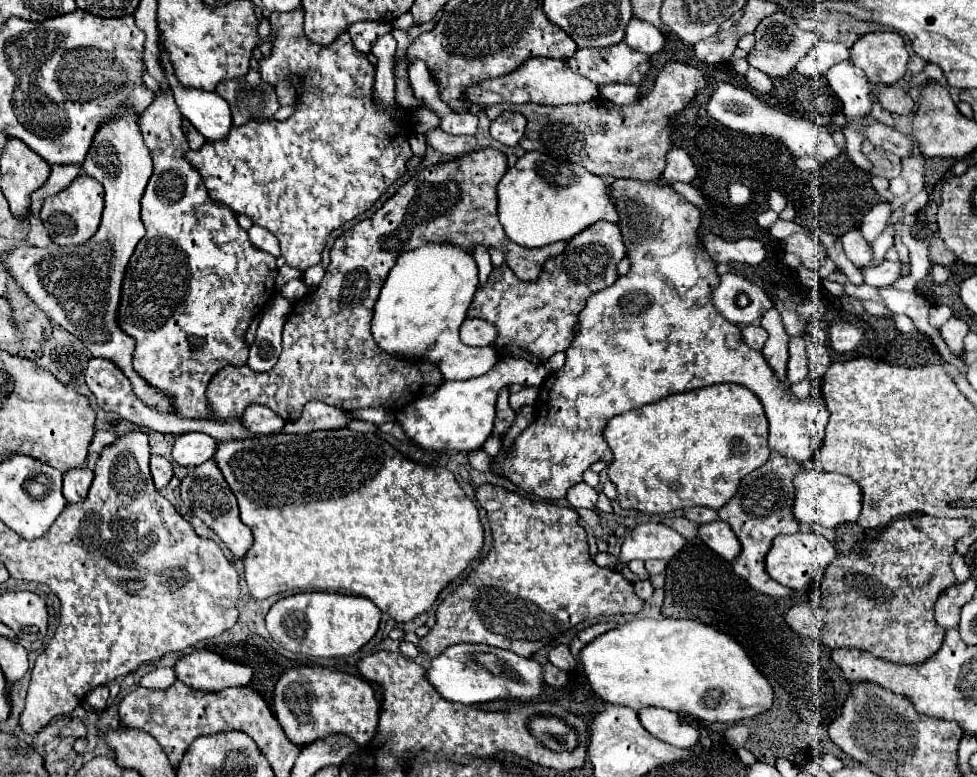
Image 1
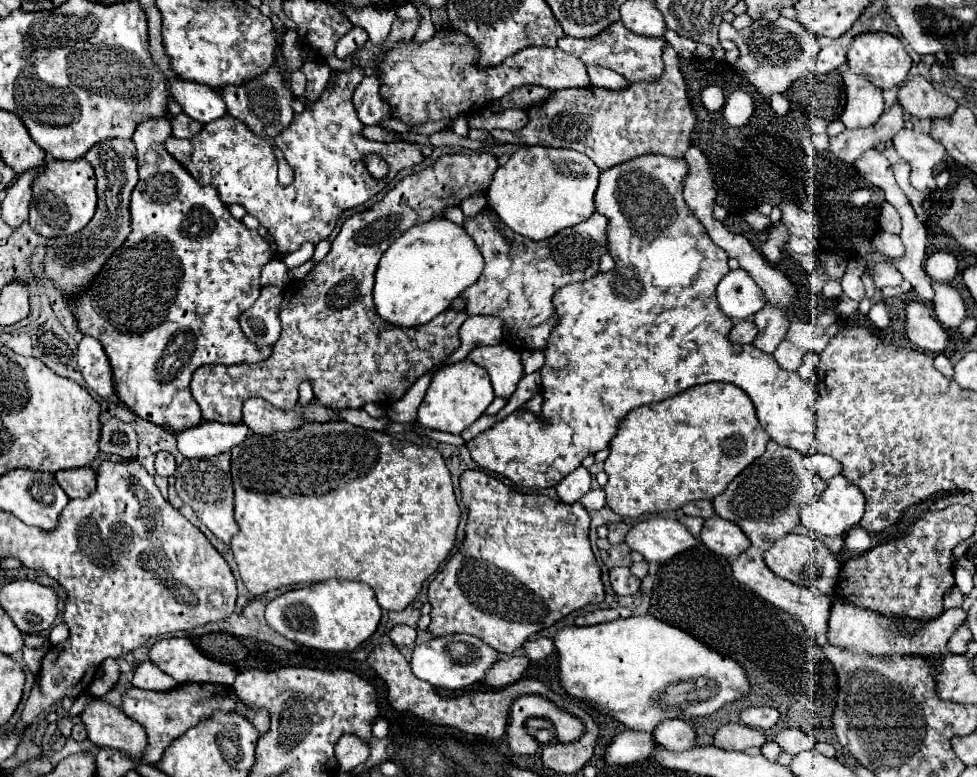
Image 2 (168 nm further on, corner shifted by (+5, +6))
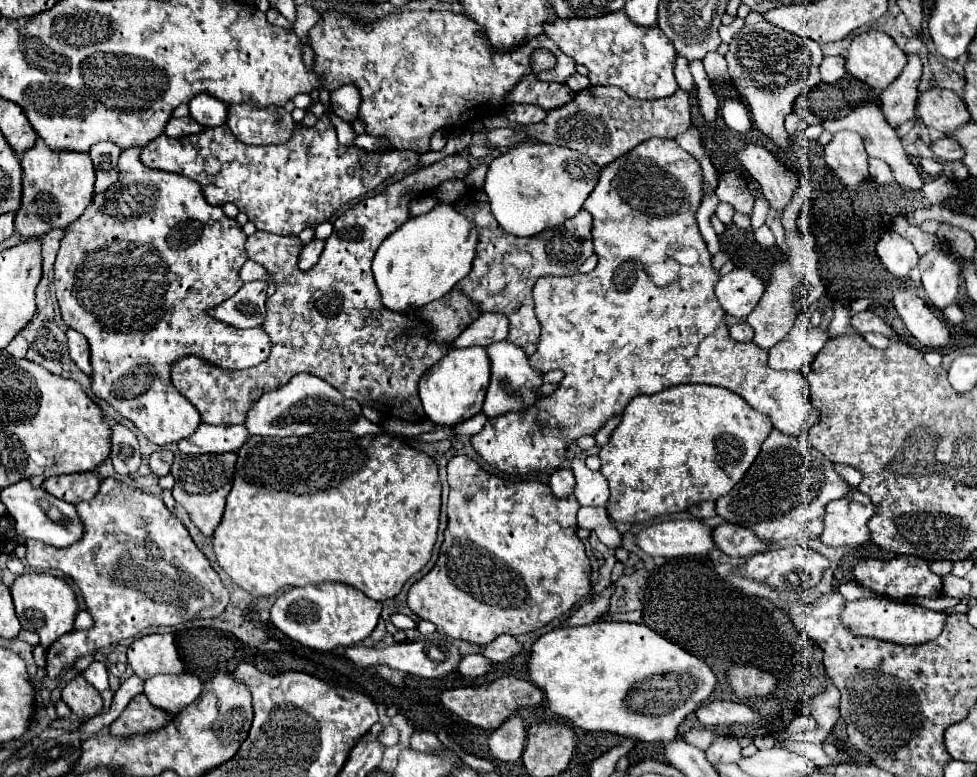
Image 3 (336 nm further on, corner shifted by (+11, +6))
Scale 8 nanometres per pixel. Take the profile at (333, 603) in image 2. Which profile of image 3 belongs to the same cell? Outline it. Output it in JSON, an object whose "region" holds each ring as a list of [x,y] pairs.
{"region":[[[320,583],[294,587],[282,593],[272,605],[270,617],[276,629],[280,629],[284,635],[298,641],[300,645],[316,651],[330,651],[334,647],[350,647],[366,639],[378,623],[380,609],[382,605],[378,601],[368,599],[362,591],[350,585]]]}

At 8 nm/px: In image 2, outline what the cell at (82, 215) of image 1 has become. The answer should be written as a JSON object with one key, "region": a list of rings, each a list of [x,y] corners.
{"region":[[[84,159],[76,161],[44,161],[40,173],[32,181],[32,203],[28,223],[38,235],[62,237],[82,231],[96,211],[96,177]]]}

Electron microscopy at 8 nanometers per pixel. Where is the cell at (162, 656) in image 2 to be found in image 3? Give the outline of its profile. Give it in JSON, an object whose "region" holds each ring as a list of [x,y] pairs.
{"region":[[[154,633],[136,639],[128,647],[128,663],[142,679],[154,675],[184,673],[186,665],[178,655],[174,637],[170,633]]]}

